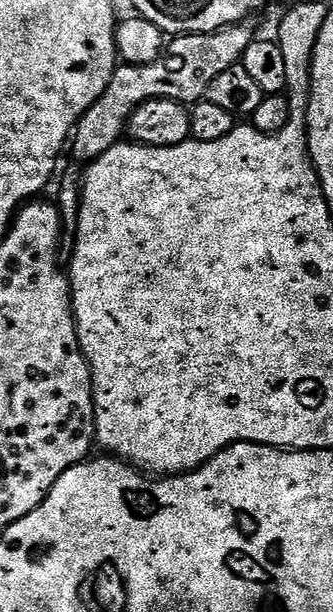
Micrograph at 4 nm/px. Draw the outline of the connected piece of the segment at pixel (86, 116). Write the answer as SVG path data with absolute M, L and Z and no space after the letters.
M252 23L228 24L218 32L177 34L166 43L163 53L153 64L131 65L122 63L113 72L107 90L81 115L81 121L71 137L71 152L77 160L98 160L107 150L122 143L131 114L148 100L178 100L180 104L192 106L204 100L211 82L241 62L247 46L255 38Z

